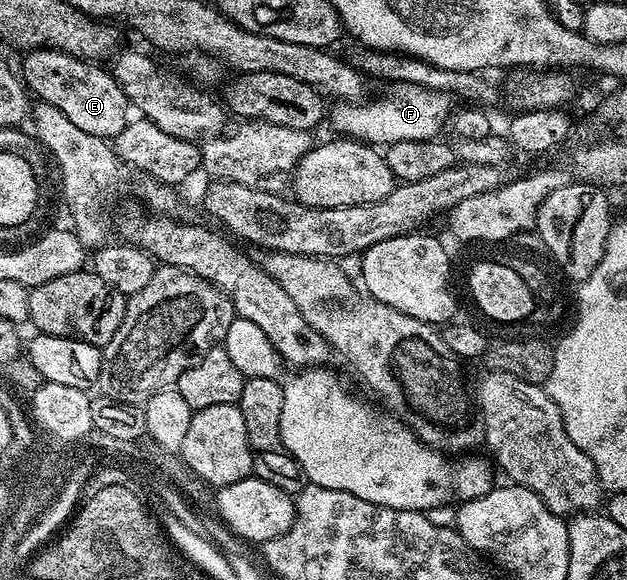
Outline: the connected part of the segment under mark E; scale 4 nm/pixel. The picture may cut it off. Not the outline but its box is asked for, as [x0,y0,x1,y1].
[20,49,128,141]

